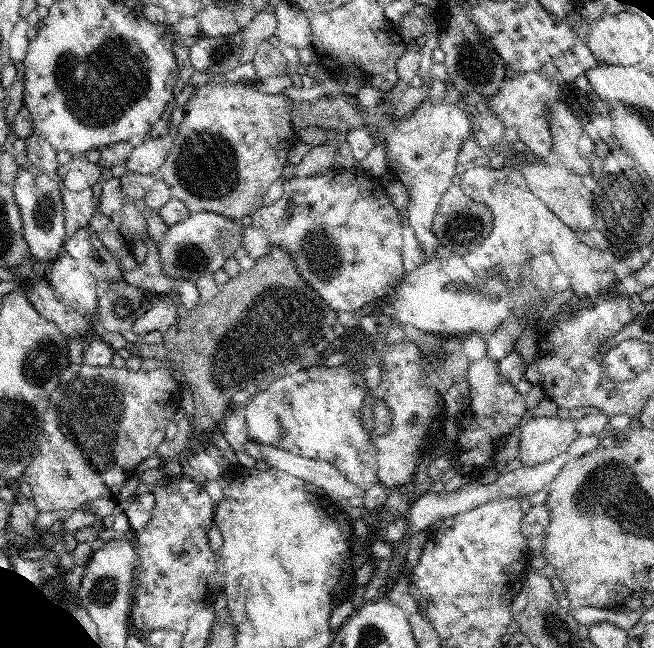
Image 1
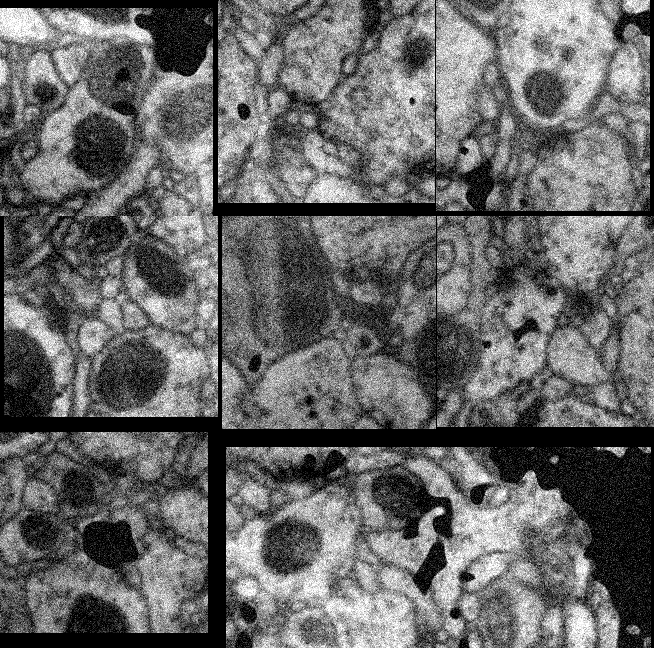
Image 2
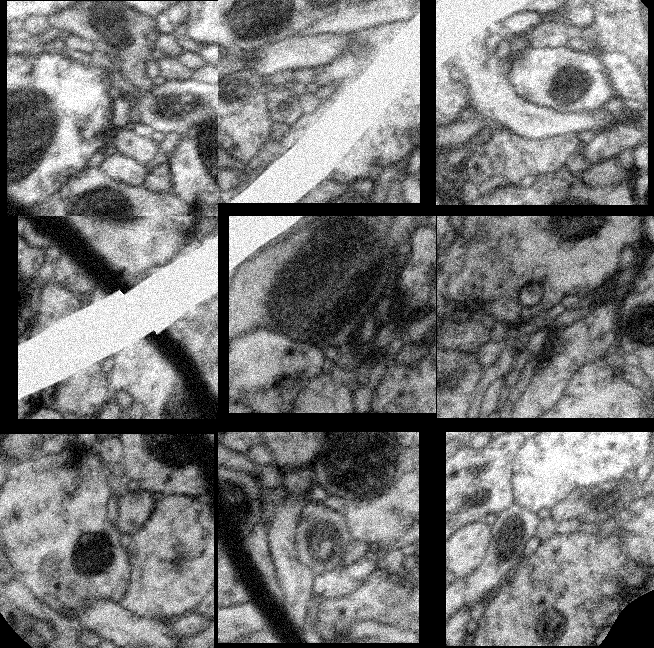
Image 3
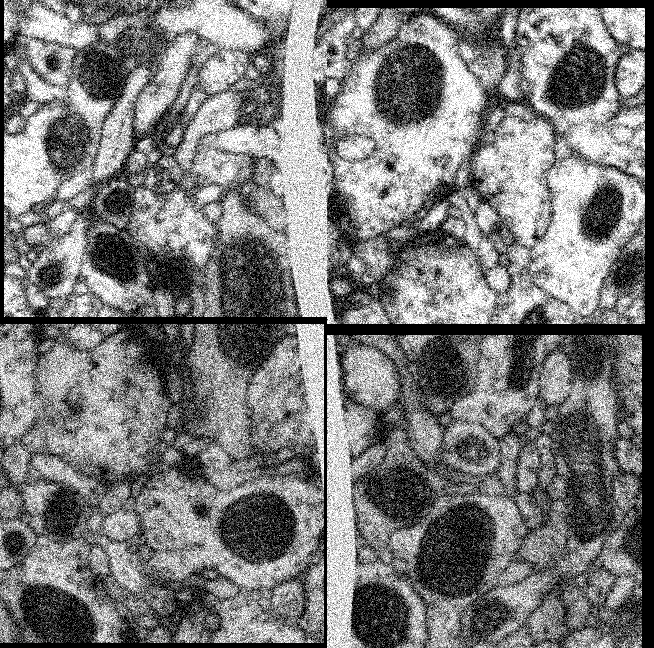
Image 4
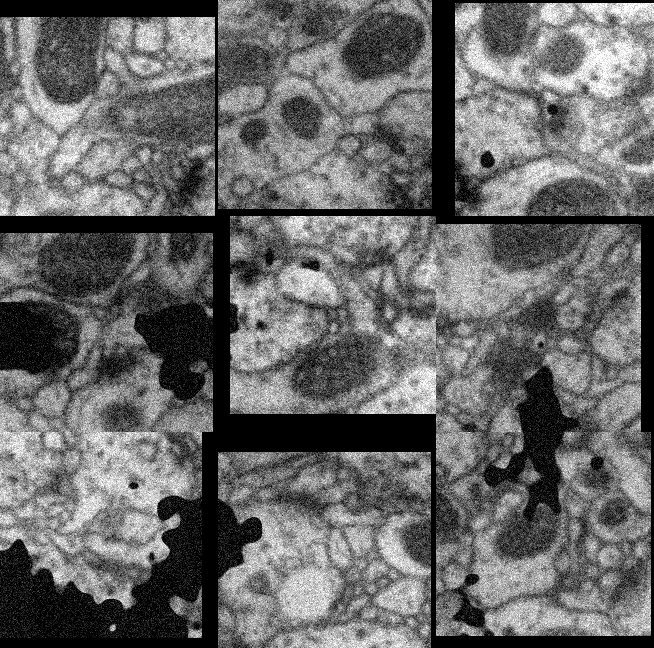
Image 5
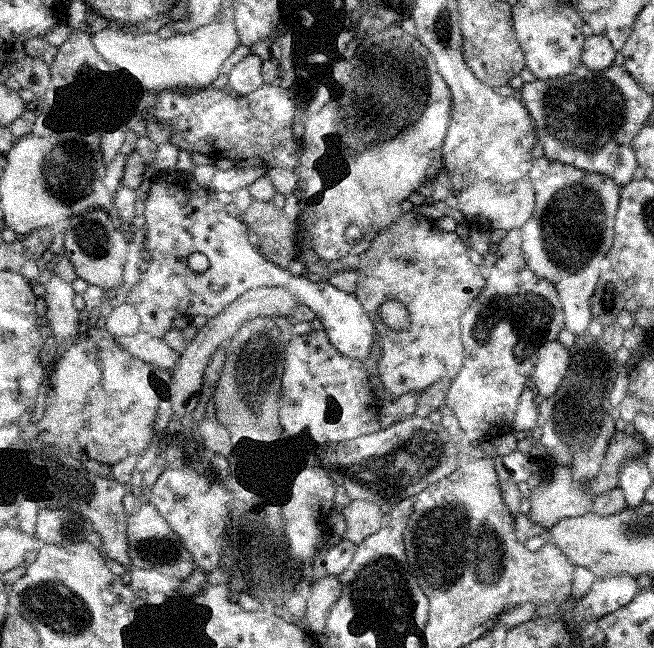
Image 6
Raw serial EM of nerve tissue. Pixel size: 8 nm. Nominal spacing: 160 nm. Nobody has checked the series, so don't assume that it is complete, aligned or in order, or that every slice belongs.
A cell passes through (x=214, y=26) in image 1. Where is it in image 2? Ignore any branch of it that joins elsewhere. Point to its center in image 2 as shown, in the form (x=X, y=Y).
(x=38, y=496)

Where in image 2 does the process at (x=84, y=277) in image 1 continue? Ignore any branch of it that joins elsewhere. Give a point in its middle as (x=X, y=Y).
(x=102, y=206)

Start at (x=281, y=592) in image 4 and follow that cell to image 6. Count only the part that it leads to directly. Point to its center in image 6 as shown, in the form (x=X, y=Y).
(x=323, y=595)

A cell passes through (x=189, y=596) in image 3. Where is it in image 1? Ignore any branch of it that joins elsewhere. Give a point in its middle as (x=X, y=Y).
(x=521, y=103)

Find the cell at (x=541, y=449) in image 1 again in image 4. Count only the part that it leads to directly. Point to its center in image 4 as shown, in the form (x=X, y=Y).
(x=557, y=382)

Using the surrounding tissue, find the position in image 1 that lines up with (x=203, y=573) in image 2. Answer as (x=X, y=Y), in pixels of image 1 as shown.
(x=381, y=42)

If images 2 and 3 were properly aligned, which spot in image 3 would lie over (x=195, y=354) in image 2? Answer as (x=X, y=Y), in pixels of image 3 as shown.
(x=190, y=237)

